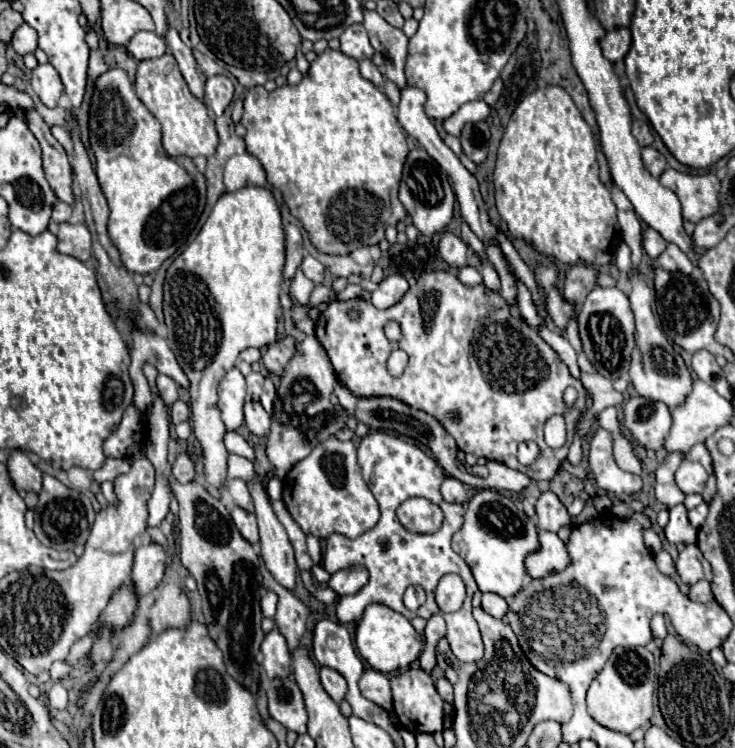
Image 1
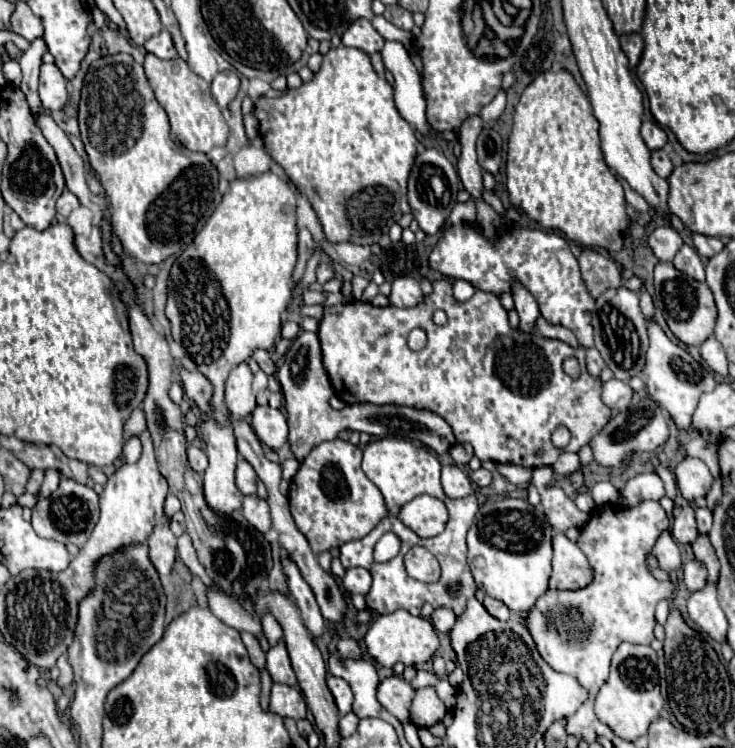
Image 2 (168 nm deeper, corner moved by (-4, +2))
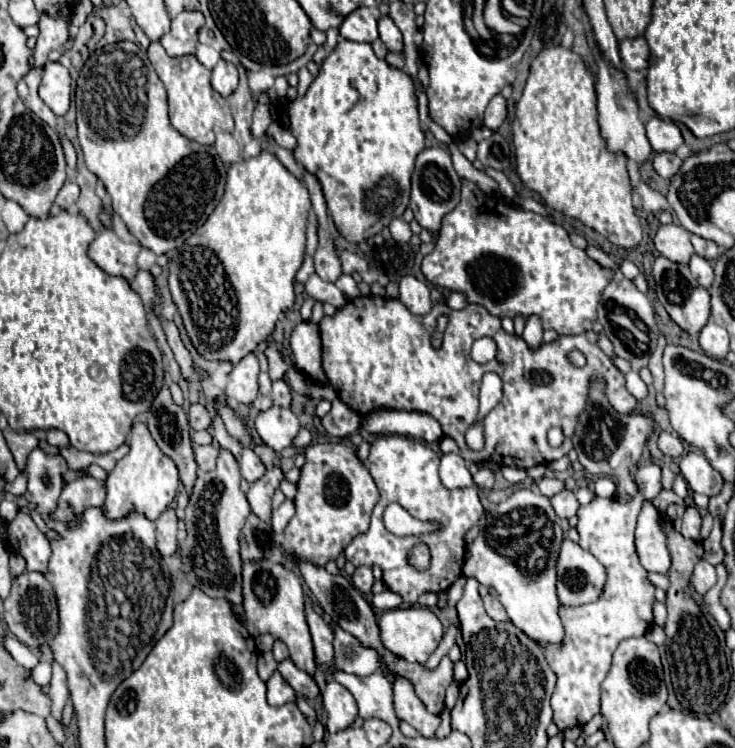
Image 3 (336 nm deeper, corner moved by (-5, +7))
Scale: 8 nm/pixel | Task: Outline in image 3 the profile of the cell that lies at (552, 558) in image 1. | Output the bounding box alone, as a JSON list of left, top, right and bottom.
[557,538,605,606]

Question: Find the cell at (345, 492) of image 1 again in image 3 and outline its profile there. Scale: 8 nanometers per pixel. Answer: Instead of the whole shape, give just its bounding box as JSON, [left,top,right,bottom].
[285,442,379,566]

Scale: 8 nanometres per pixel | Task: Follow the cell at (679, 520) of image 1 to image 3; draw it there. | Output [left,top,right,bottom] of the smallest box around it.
[681,506,701,542]

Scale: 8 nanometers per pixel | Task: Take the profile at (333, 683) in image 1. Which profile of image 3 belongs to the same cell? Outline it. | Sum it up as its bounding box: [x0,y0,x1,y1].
[323,680,357,732]

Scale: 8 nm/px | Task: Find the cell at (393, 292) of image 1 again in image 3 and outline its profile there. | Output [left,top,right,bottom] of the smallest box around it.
[399,276,431,316]

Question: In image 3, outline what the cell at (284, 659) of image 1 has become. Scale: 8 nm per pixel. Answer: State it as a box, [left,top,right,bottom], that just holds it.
[277,658,319,698]

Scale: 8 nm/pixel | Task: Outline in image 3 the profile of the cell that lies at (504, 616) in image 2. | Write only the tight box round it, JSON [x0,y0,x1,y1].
[483,596,509,620]

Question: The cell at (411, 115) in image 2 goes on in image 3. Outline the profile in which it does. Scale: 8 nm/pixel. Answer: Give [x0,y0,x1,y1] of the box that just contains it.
[379,18,403,52]

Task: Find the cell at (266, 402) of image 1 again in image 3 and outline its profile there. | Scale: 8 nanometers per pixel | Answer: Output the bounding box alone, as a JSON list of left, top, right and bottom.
[271,380,291,408]

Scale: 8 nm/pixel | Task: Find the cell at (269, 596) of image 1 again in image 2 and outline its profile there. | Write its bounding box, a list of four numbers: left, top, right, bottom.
[262,615,282,645]

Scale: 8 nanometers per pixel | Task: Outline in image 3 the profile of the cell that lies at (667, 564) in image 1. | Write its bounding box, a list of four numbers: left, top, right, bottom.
[635,502,671,574]

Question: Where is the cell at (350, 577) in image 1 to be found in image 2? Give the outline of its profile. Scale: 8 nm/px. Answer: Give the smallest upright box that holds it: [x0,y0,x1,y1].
[342,567,372,595]

